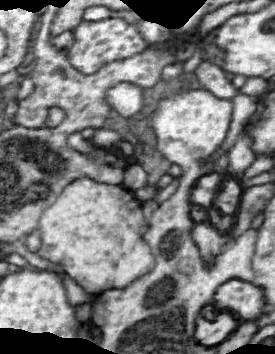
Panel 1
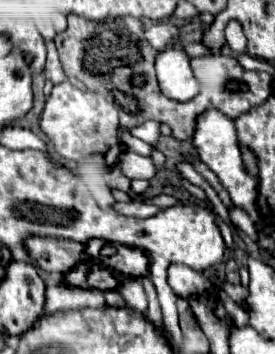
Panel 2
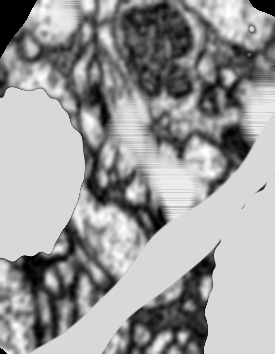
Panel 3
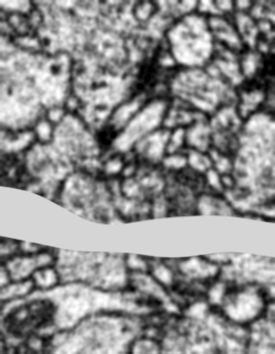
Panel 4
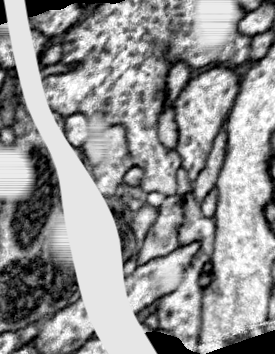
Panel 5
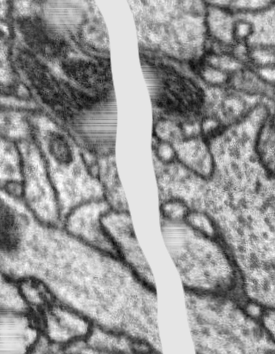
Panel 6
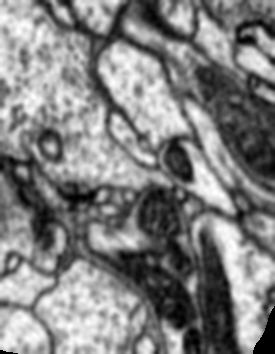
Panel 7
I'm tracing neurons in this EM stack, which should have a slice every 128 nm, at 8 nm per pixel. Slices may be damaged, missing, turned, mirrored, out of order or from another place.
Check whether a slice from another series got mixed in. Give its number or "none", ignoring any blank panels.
4

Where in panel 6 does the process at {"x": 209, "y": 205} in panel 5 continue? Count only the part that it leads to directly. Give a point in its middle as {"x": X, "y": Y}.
{"x": 71, "y": 178}

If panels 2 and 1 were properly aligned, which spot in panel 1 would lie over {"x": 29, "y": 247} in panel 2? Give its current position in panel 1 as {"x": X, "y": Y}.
{"x": 200, "y": 289}

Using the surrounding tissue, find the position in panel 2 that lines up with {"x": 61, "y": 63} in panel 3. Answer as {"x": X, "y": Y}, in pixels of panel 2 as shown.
{"x": 22, "y": 130}

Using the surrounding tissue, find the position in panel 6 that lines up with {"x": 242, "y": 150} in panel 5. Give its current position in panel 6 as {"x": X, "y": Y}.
{"x": 117, "y": 283}

